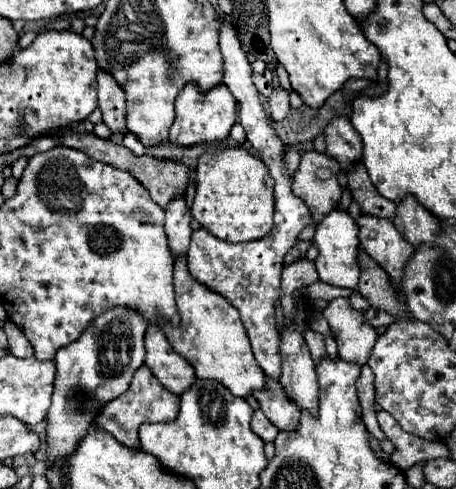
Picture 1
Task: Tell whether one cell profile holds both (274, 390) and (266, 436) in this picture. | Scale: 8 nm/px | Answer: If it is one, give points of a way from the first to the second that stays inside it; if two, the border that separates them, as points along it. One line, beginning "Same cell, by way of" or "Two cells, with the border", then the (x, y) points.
Two cells, with the border (260, 410), (263, 411), (263, 414), (267, 417), (267, 420), (269, 420), (271, 424), (274, 424), (277, 427), (278, 432)

